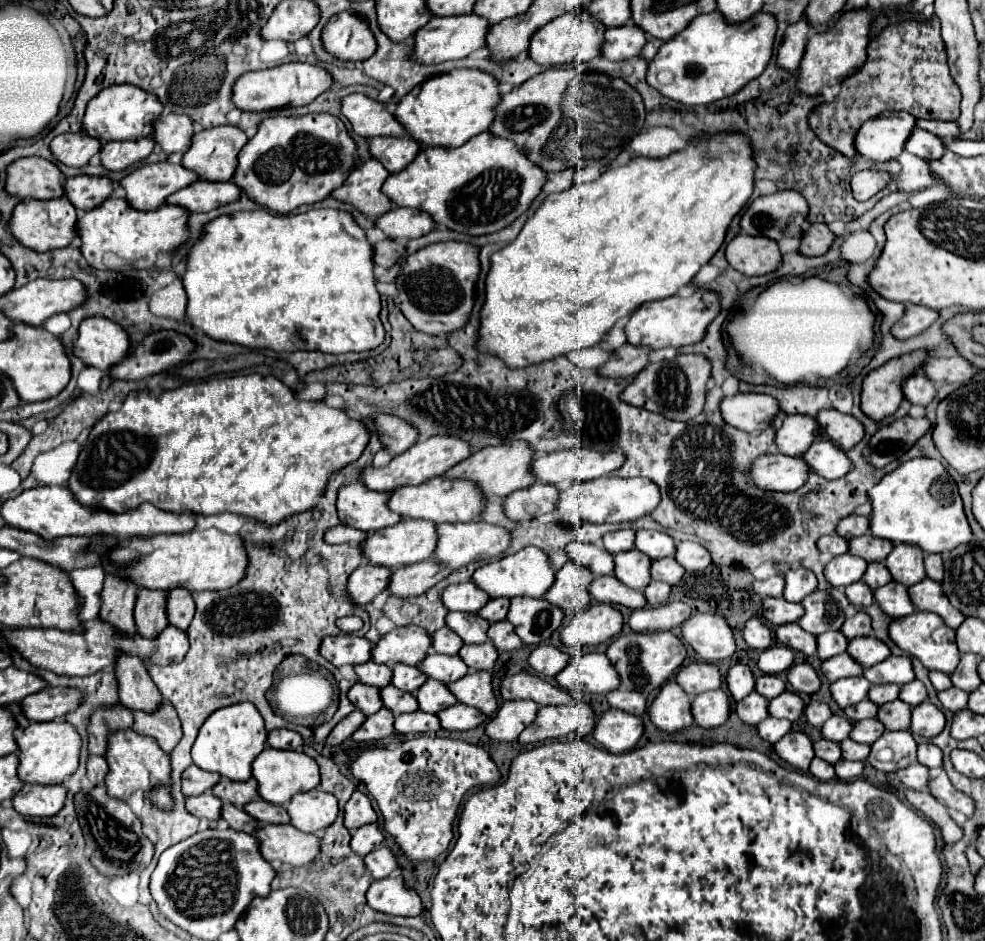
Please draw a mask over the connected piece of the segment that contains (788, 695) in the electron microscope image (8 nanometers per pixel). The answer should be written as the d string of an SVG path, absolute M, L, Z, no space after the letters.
M783 692L777 698L769 700L769 716L785 718L789 722L799 720L799 716L803 714L803 708L805 704L795 692Z

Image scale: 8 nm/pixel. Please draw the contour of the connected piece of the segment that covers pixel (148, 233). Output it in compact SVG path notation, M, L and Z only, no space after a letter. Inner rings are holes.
M109 198L101 206L85 212L77 220L77 234L81 238L81 254L89 266L107 270L109 256L117 256L119 268L153 268L157 254L173 252L189 238L189 212L181 206L161 206L153 212L133 210L123 198Z

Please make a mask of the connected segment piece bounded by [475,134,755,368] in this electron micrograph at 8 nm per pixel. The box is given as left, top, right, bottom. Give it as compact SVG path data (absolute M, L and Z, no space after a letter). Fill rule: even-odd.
M717 134L715 138L703 136L699 142L693 142L685 150L673 152L665 158L631 158L627 166L621 166L617 170L607 170L595 182L583 186L571 186L565 192L549 194L545 202L537 208L537 212L525 222L519 236L509 246L501 248L491 256L491 270L485 280L485 302L479 314L481 322L479 322L479 332L477 332L479 336L475 344L477 352L485 352L489 356L501 358L507 368L533 366L545 360L553 360L557 356L565 356L573 350L591 348L599 344L603 334L607 334L617 320L629 316L641 304L673 296L681 286L693 280L693 276L701 270L701 266L705 266L723 244L729 222L743 208L743 204L749 200L753 192L753 172L755 172L755 164L751 158L749 140L741 134Z

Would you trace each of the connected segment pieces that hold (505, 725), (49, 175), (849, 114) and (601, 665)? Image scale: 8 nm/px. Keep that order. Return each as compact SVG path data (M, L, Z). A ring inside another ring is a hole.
M529 700L503 702L495 716L485 726L485 734L497 742L513 742L535 720L537 704Z
M21 158L7 166L5 190L21 200L51 200L63 196L63 174L43 158Z
M933 16L929 22L897 22L887 26L877 38L867 46L867 62L853 76L843 80L841 94L831 102L819 106L809 124L813 132L831 148L853 158L857 128L869 118L879 116L885 110L903 110L915 118L927 120L955 120L959 116L961 92L949 74L947 50L941 38L939 20ZM897 58L897 62L889 62Z
M583 654L557 674L557 684L565 690L607 694L619 688L619 676L605 654Z

